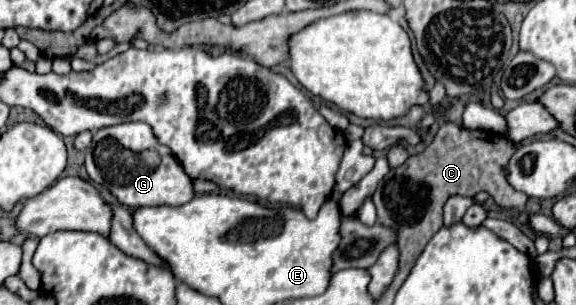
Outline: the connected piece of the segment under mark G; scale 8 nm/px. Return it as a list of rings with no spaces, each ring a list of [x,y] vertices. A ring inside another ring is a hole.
[[[144,122],[100,128],[86,148],[86,172],[92,182],[106,188],[120,204],[130,208],[160,204],[180,206],[194,196],[192,180],[184,168],[180,168],[180,162],[156,140],[156,136],[152,136],[152,128]],[[124,148],[130,152],[124,152]]]

